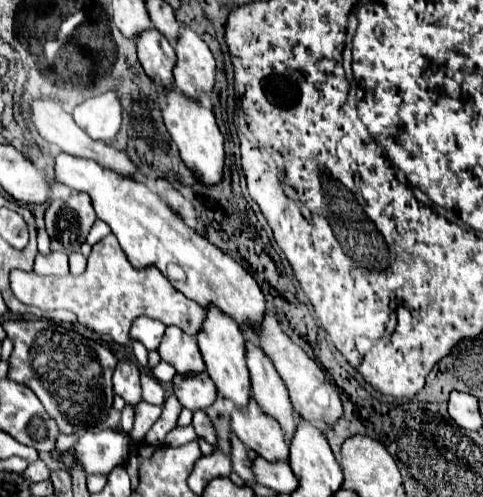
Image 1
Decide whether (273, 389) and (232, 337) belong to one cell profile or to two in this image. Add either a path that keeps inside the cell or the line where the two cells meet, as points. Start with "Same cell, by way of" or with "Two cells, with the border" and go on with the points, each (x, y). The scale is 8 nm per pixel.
Two cells, with the border (247, 338), (246, 364), (250, 373), (252, 396)

